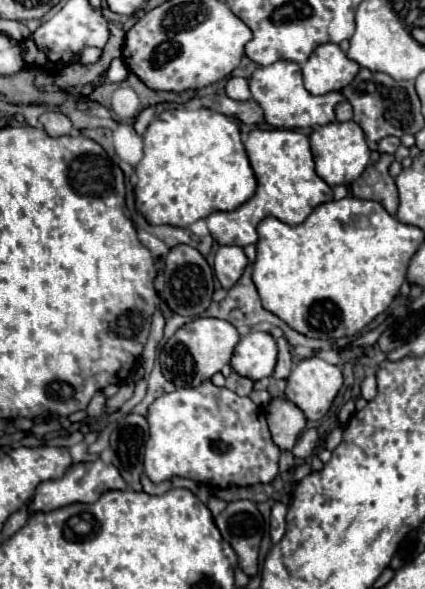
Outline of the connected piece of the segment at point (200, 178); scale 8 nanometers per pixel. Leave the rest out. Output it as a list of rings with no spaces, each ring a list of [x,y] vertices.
[[[170,109],[154,117],[144,133],[144,157],[136,165],[138,183],[134,187],[136,209],[150,225],[190,227],[198,219],[206,219],[214,211],[234,211],[254,195],[256,177],[248,163],[240,131],[234,119],[210,109]]]

